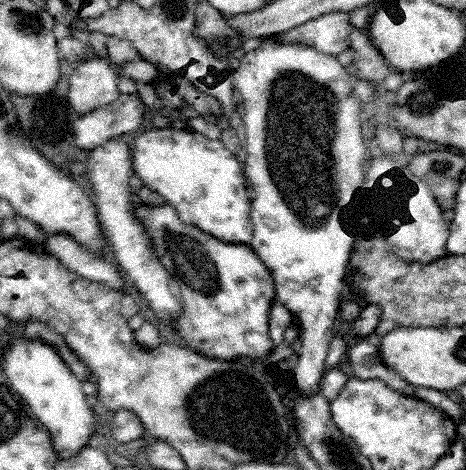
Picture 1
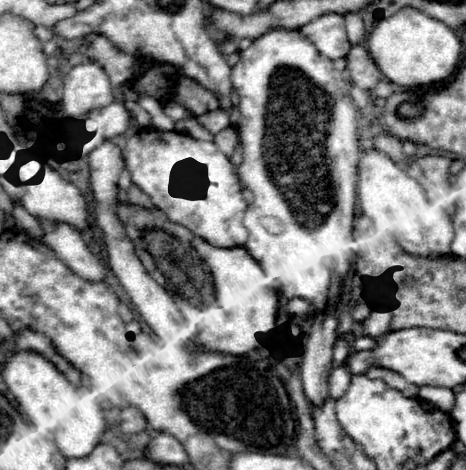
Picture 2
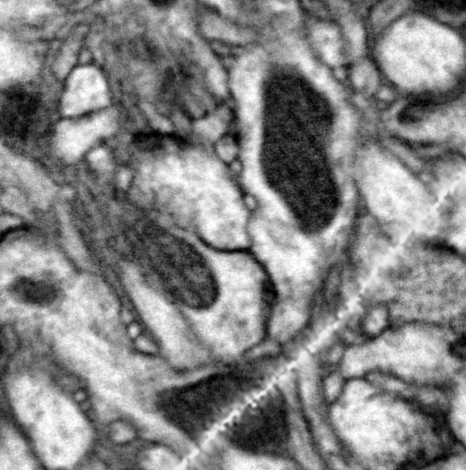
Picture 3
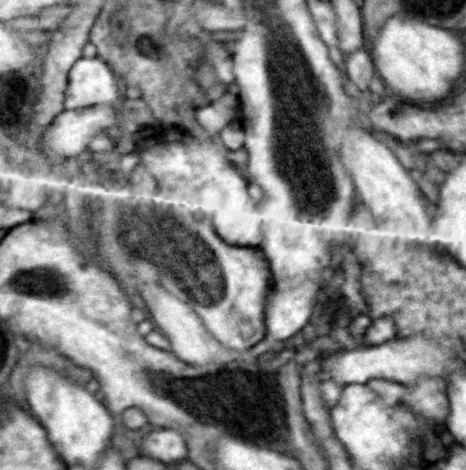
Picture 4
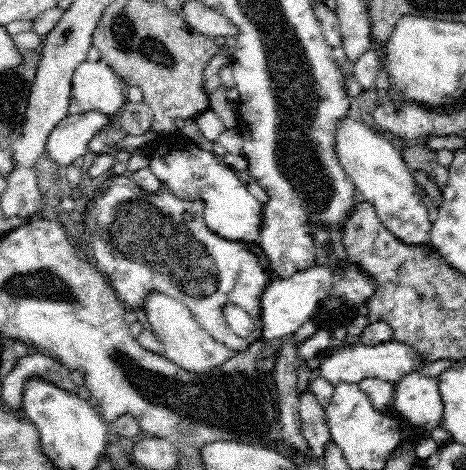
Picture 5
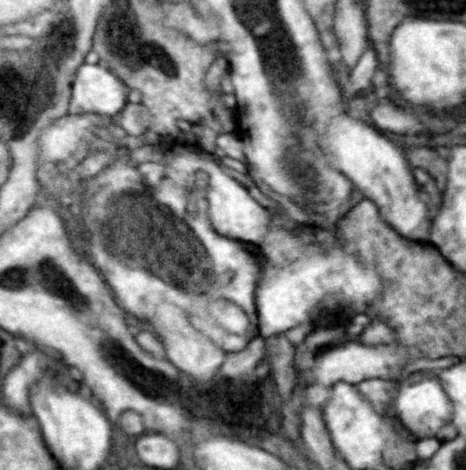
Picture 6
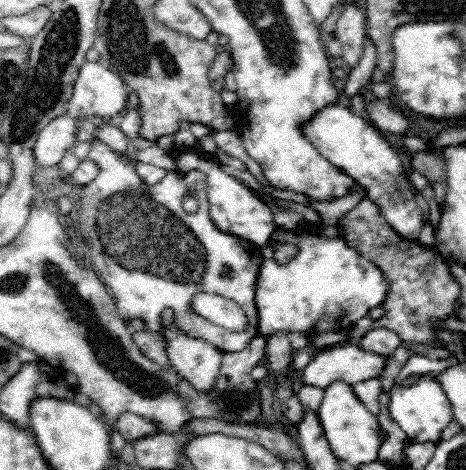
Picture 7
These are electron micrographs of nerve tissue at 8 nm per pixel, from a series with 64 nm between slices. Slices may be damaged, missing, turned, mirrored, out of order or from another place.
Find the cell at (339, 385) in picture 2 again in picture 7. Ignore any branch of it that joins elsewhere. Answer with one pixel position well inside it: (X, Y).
(312, 398)

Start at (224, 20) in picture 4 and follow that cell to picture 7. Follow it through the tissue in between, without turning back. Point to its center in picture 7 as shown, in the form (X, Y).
(173, 10)

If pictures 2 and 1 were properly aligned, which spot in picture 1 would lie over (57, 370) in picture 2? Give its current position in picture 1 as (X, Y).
(60, 369)

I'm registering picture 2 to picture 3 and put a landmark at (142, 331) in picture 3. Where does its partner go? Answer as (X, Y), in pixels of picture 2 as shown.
(142, 330)

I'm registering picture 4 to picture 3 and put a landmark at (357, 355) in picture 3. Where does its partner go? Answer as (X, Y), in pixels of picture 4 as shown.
(358, 361)

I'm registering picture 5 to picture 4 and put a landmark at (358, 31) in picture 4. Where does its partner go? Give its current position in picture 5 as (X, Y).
(366, 31)

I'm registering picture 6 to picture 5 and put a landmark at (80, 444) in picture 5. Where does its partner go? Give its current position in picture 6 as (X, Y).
(84, 439)

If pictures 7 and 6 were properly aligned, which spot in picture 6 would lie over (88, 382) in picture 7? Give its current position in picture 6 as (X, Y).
(90, 378)

